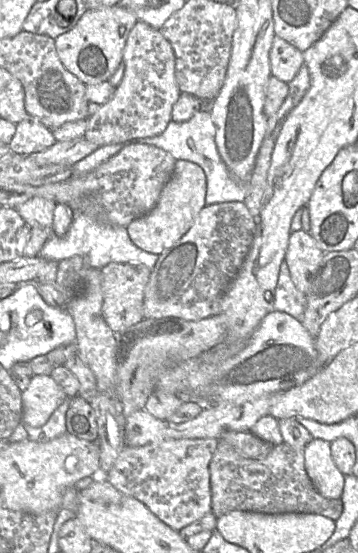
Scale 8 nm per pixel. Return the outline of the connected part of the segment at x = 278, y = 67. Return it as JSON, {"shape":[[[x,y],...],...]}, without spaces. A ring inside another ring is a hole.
{"shape":[[[274,36],[269,53],[271,76],[289,83],[304,64],[303,52],[285,41]]]}

